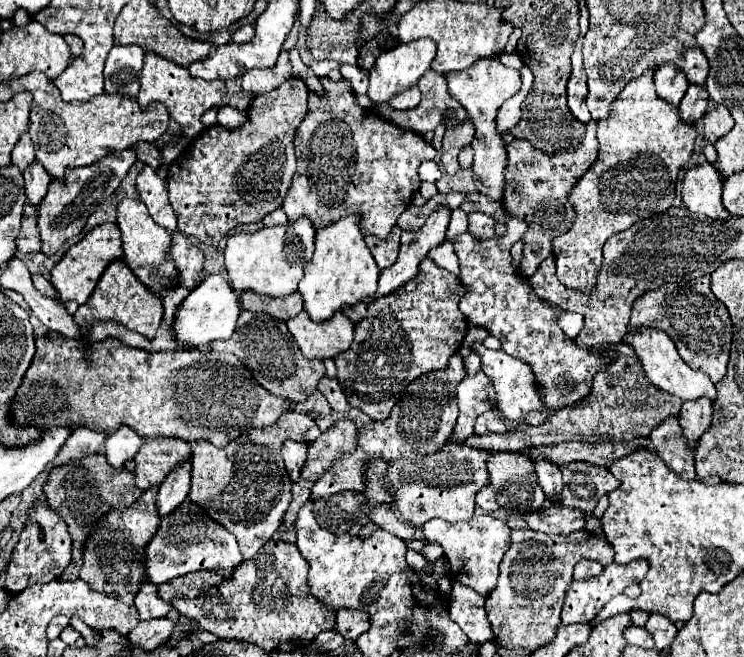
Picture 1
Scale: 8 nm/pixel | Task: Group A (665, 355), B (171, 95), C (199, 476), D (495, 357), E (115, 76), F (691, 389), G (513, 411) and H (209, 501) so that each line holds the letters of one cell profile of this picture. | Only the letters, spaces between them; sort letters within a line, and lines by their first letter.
A F
B
C H
D G
E

